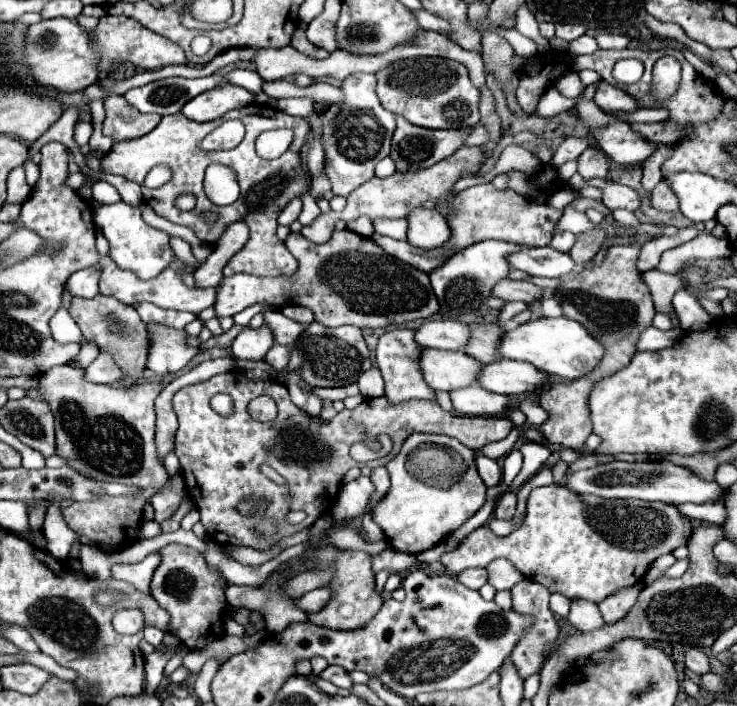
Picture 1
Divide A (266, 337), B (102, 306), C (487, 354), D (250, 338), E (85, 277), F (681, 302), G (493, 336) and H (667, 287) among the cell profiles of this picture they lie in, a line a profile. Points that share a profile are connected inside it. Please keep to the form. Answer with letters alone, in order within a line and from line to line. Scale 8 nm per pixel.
A D
B
C G
E
F
H

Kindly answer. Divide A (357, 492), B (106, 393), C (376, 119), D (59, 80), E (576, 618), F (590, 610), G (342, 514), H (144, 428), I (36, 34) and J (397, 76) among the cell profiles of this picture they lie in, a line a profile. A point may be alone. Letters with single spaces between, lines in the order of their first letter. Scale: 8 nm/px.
A G
B H
C
D I
E F
J

